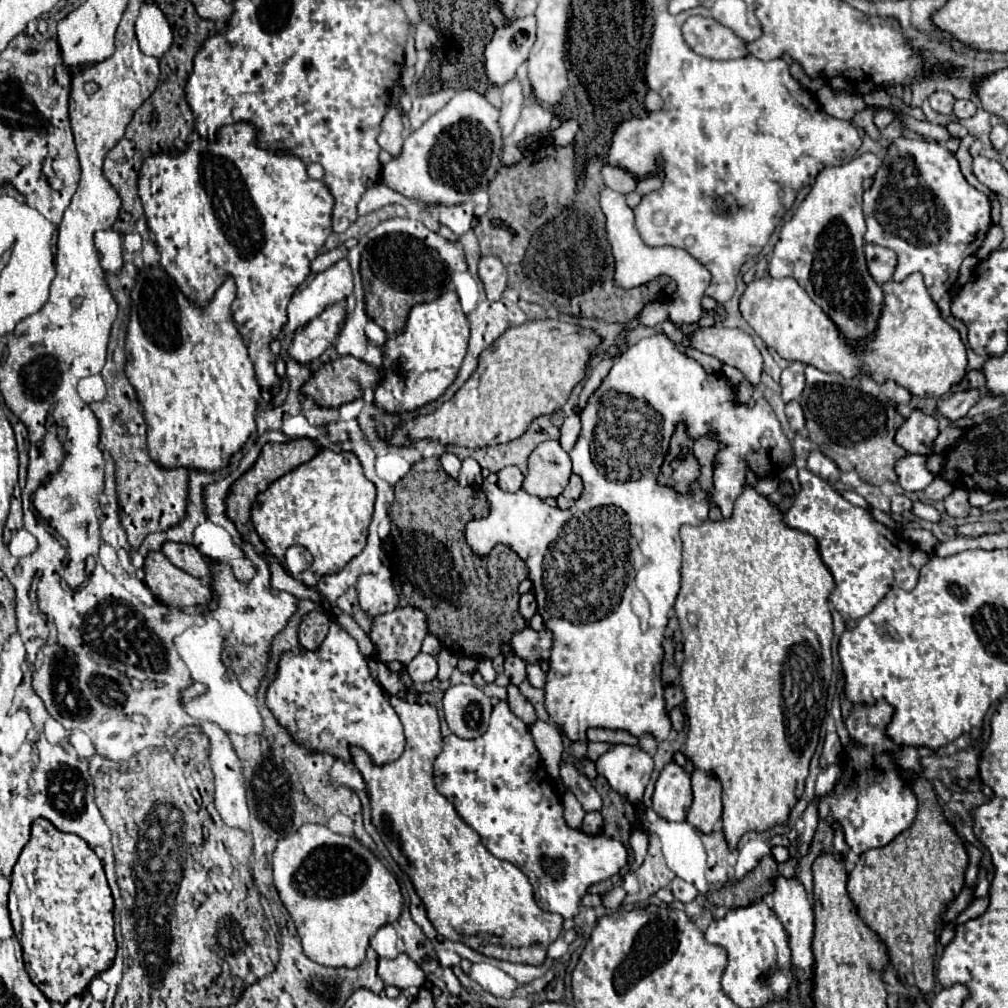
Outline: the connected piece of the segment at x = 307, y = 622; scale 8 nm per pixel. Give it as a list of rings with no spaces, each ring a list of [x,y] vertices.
[[[315,609],[311,613],[307,613],[299,625],[299,643],[303,649],[317,649],[323,639],[327,637],[327,631],[329,631],[329,625],[331,625],[331,619],[321,611],[321,609]]]

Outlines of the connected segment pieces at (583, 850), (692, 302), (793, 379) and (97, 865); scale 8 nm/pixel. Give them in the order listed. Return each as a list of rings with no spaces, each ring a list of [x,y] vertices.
[[[499,701],[493,707],[491,725],[481,737],[467,741],[457,735],[449,735],[443,739],[443,751],[435,761],[435,785],[439,793],[455,805],[463,821],[479,833],[481,843],[489,853],[497,855],[499,859],[507,859],[527,875],[535,889],[537,905],[549,913],[559,913],[565,919],[575,917],[581,895],[585,895],[591,885],[613,877],[621,867],[627,865],[627,851],[621,841],[605,835],[587,835],[567,827],[563,819],[563,805],[541,763],[529,727],[511,713],[507,701]]]
[[[605,187],[601,191],[601,209],[607,217],[607,235],[609,235],[609,243],[613,247],[613,257],[615,257],[615,283],[623,289],[631,289],[631,287],[639,287],[639,283],[647,283],[649,277],[667,275],[677,281],[677,291],[668,304],[671,323],[679,327],[679,325],[693,325],[695,317],[699,321],[701,313],[703,313],[701,297],[703,297],[703,293],[709,285],[709,279],[711,279],[709,271],[683,249],[647,247],[635,229],[633,209],[627,207],[625,195]]]
[[[793,361],[787,369],[783,369],[783,373],[781,373],[781,387],[783,387],[783,401],[785,403],[795,401],[801,395],[803,387],[805,387],[803,369],[805,369],[805,365],[799,363],[799,361]]]
[[[47,819],[33,821],[31,839],[13,867],[9,913],[13,931],[23,947],[25,969],[39,991],[51,1001],[59,1001],[63,1005],[69,997],[81,995],[89,981],[113,963],[117,947],[113,935],[113,897],[105,879],[103,863],[81,837],[59,831]]]

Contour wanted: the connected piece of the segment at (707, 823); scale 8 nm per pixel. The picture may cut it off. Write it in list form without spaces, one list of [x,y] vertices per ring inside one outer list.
[[[695,769],[693,779],[693,803],[687,813],[687,821],[701,833],[711,833],[721,819],[721,783],[707,775],[705,771]]]

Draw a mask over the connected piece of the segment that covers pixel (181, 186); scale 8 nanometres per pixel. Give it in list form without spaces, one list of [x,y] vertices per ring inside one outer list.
[[[237,123],[237,125],[227,125],[221,127],[219,137],[215,143],[209,143],[205,139],[199,139],[195,143],[191,143],[187,147],[187,151],[179,153],[179,155],[151,155],[149,159],[145,159],[141,171],[139,171],[139,197],[145,209],[145,217],[147,217],[147,227],[155,237],[155,245],[159,249],[159,263],[161,267],[167,271],[167,275],[175,281],[175,285],[189,297],[189,301],[197,307],[205,307],[209,305],[209,301],[213,299],[213,293],[217,291],[219,285],[223,285],[223,281],[227,279],[227,275],[231,275],[235,279],[237,285],[237,297],[233,301],[233,321],[237,331],[241,333],[247,349],[249,349],[249,357],[255,365],[255,373],[257,373],[257,381],[261,385],[261,389],[267,389],[271,395],[277,395],[281,389],[281,379],[275,373],[275,357],[271,353],[271,341],[279,335],[279,331],[283,329],[285,321],[287,321],[287,305],[289,299],[293,295],[293,291],[307,279],[307,275],[311,273],[309,265],[311,261],[319,255],[325,239],[331,235],[331,211],[333,211],[333,197],[329,193],[329,189],[321,183],[315,181],[307,175],[307,165],[293,157],[293,155],[285,155],[285,153],[271,153],[271,151],[263,151],[259,149],[253,141],[255,141],[257,129],[251,123]]]

